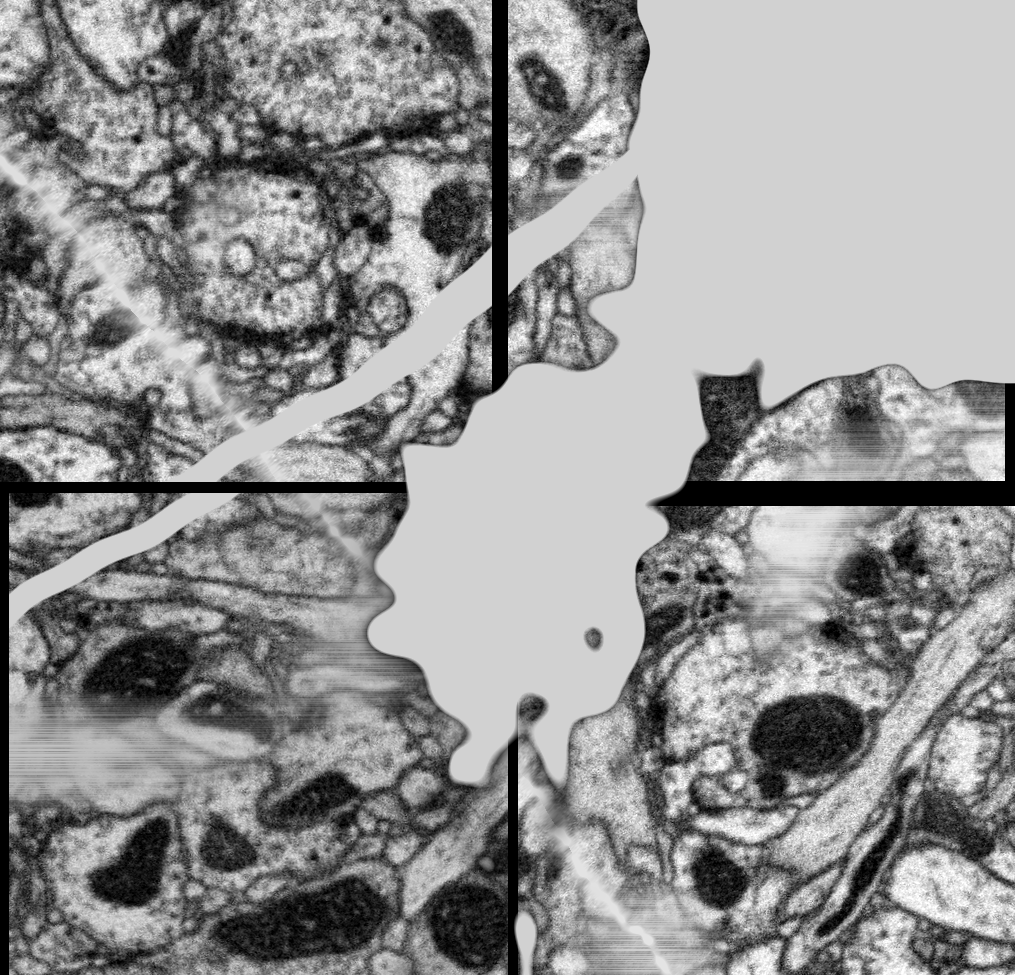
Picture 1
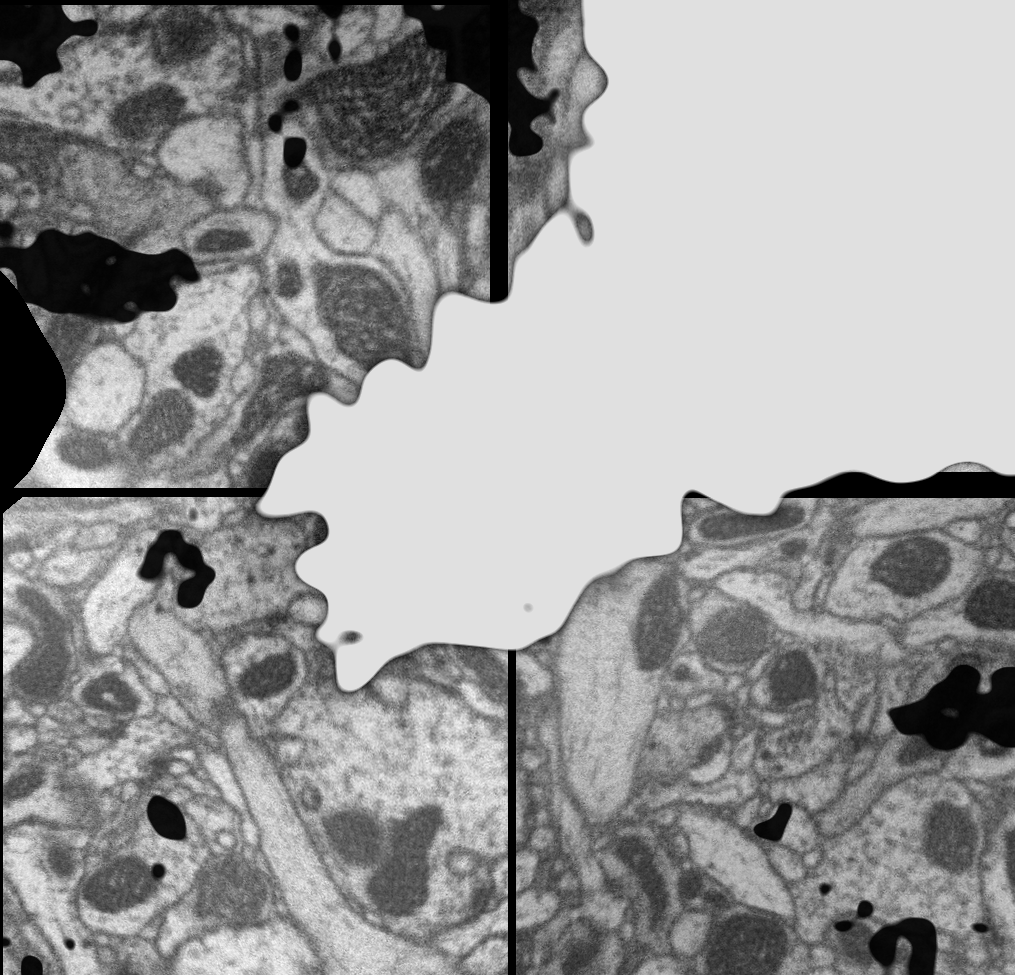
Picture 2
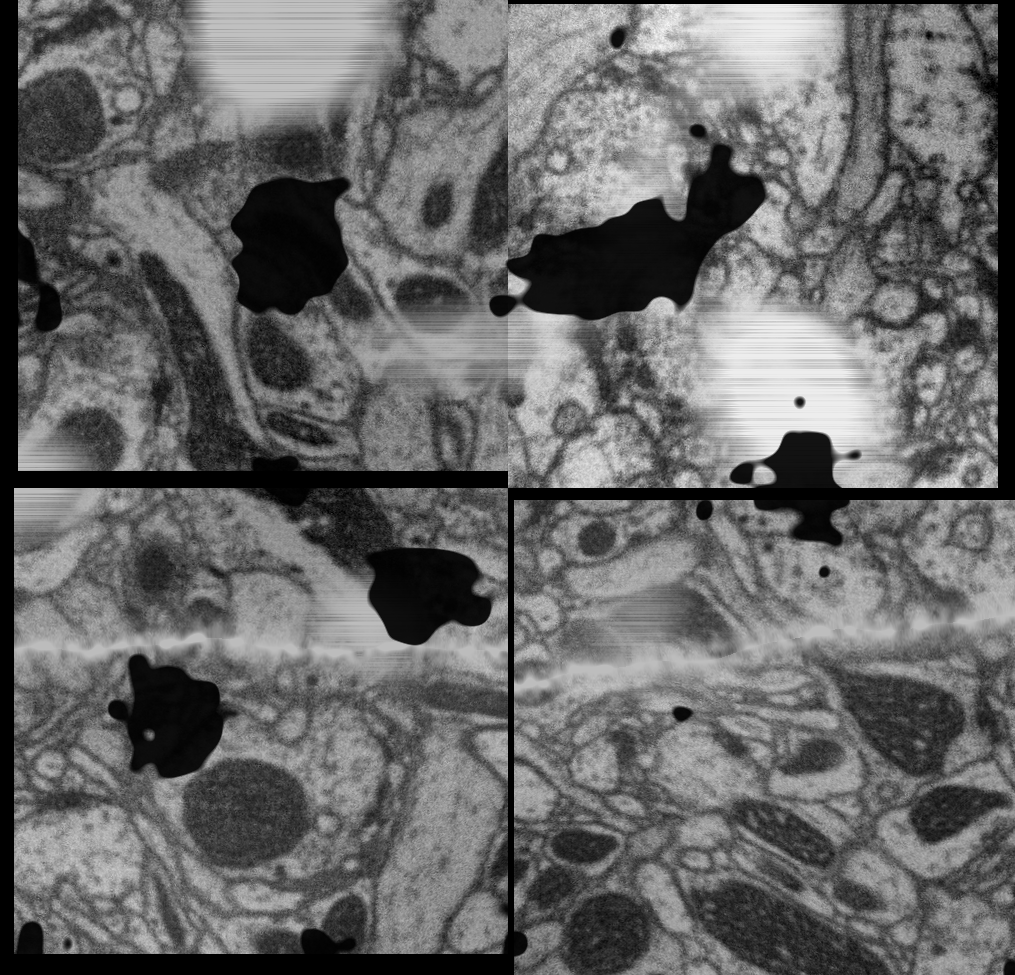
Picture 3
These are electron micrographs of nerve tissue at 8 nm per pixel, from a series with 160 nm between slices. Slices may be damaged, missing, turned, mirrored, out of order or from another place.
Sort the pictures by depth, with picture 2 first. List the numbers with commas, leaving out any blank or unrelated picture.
2, 1, 3

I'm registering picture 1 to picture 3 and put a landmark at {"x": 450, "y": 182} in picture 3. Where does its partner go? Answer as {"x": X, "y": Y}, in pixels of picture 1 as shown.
{"x": 538, "y": 78}

